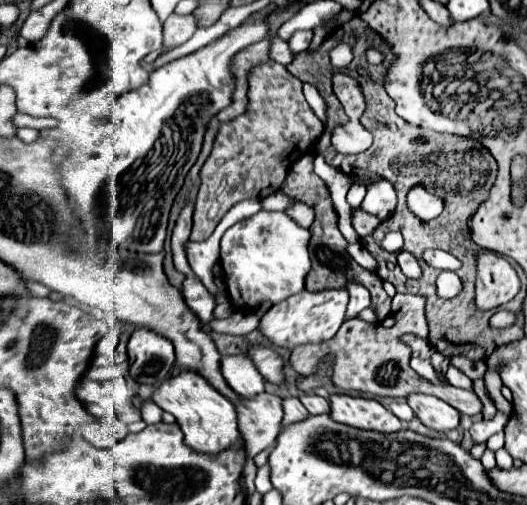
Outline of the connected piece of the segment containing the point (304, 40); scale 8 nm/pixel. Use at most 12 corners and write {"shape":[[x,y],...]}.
{"shape":[[298,30],[291,40],[291,52],[303,52],[309,48],[312,30]]}

